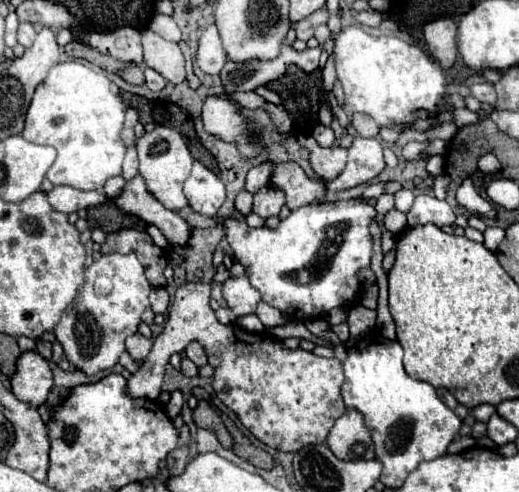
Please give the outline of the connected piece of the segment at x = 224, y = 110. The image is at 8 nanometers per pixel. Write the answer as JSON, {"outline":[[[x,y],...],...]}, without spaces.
{"outline":[[[226,94],[222,96],[208,96],[204,102],[204,128],[206,132],[224,138],[226,142],[236,142],[242,156],[258,156],[264,150],[260,146],[248,144],[246,136],[246,120],[240,116],[240,106],[232,102]]]}

